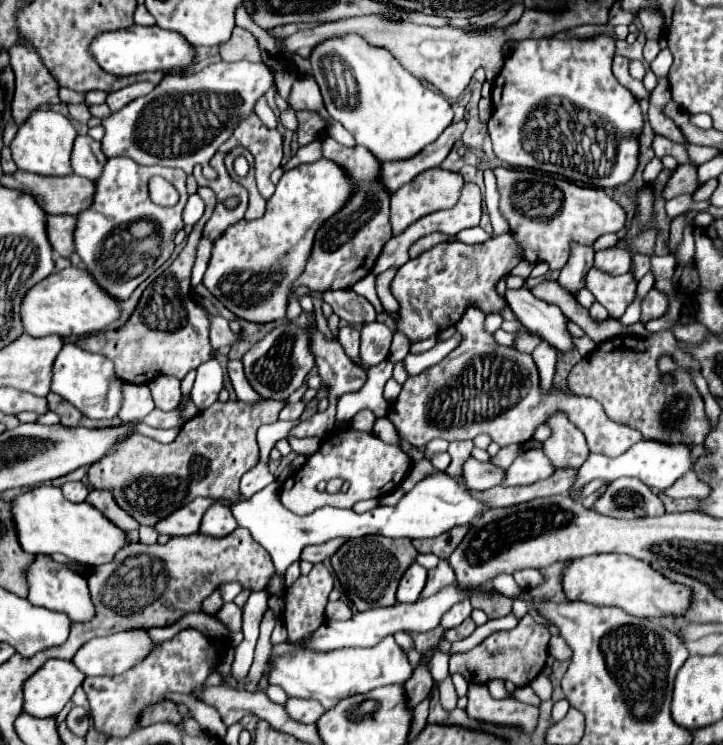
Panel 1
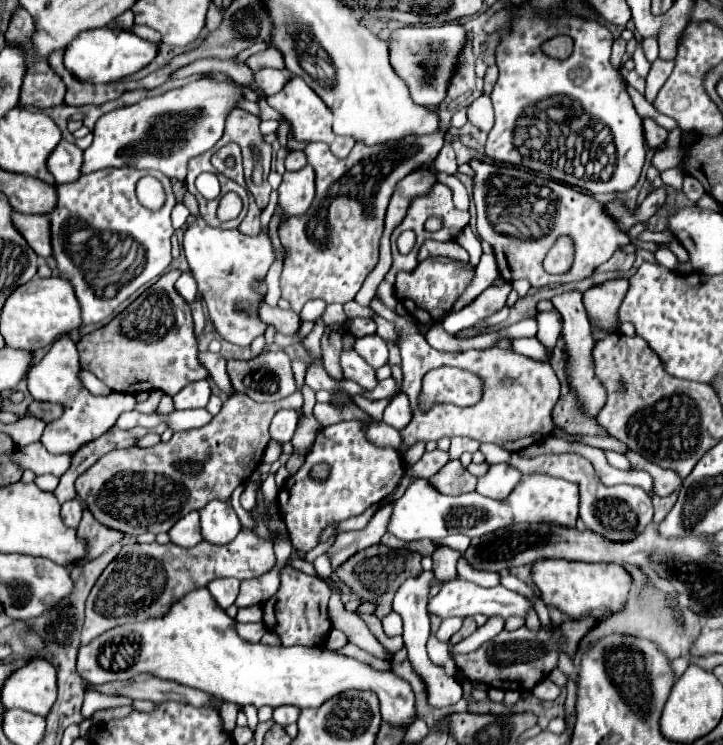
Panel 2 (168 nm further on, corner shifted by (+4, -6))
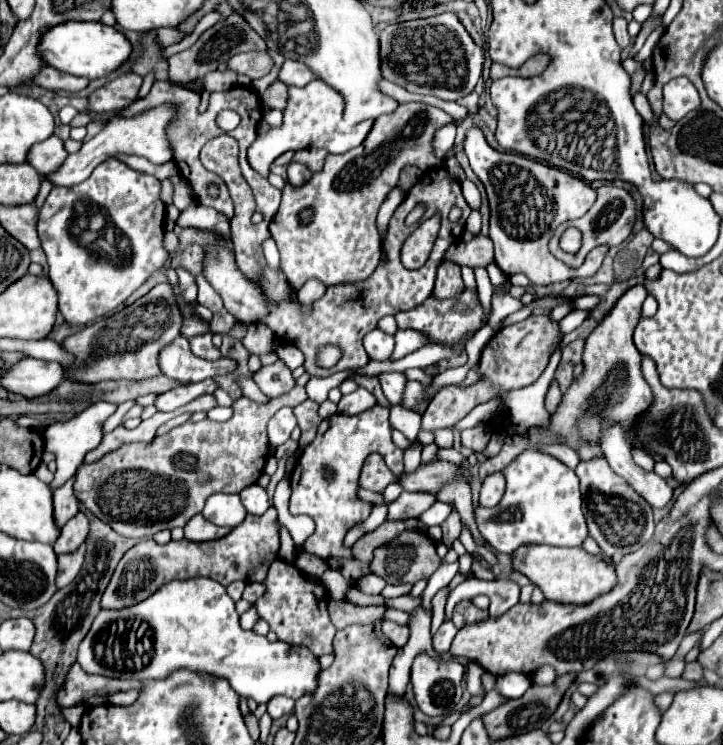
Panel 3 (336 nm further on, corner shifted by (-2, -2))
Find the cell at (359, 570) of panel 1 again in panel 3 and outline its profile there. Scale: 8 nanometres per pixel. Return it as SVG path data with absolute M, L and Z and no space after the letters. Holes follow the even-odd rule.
M403 532L389 544L383 544L375 550L375 558L371 562L371 572L381 576L391 584L415 584L419 580L429 580L429 576L441 566L441 558L435 552L435 542L419 532Z

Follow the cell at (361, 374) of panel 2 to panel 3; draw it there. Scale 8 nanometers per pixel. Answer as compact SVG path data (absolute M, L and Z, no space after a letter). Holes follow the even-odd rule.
M383 372L377 378L381 382L381 388L383 388L385 398L391 404L399 404L401 402L401 396L403 396L403 386L407 382L405 374L403 372Z

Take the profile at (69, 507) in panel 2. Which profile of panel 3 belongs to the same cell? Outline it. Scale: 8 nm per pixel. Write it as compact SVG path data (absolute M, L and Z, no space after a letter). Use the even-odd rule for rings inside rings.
M77 512L75 518L71 518L59 536L59 542L55 542L55 552L63 554L63 552L71 552L75 550L89 534L89 520L83 518L83 512Z

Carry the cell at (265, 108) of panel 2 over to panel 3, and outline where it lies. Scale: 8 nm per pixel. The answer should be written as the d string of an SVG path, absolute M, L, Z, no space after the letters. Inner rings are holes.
M421 102L401 104L395 110L395 114L379 116L375 120L369 136L363 140L361 146L345 154L327 154L323 170L313 174L313 178L305 186L293 188L287 184L283 188L281 206L275 218L271 220L269 230L281 252L281 270L295 290L299 290L311 278L317 278L329 288L337 284L363 282L375 272L375 268L379 266L379 256L381 256L381 240L375 226L375 218L381 204L385 202L387 194L397 186L399 172L407 164L413 164L421 170L443 166L443 162L435 156L433 138L441 126L451 122L453 118L439 108L433 108Z

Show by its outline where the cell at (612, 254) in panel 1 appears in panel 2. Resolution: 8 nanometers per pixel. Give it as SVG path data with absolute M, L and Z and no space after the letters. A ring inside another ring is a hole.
M621 278L621 280L611 280L601 286L595 286L583 294L585 310L593 326L607 330L607 332L615 332L619 328L617 310L627 290L629 290L629 282Z

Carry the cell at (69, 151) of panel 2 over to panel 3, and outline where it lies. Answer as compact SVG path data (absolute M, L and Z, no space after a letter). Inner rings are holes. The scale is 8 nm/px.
M57 136L47 138L47 142L39 142L39 146L35 146L35 150L31 150L31 158L27 158L27 162L41 174L55 174L65 158L67 158L67 150L63 146L63 140Z

